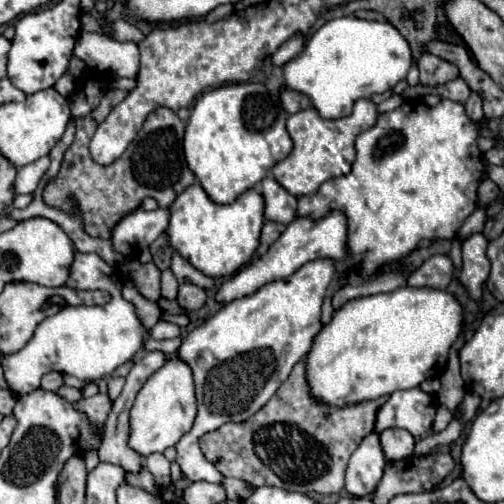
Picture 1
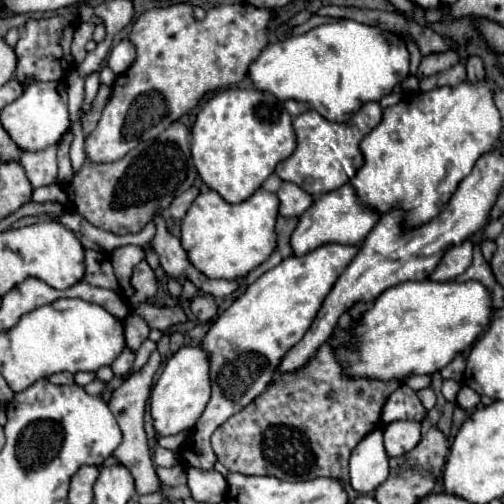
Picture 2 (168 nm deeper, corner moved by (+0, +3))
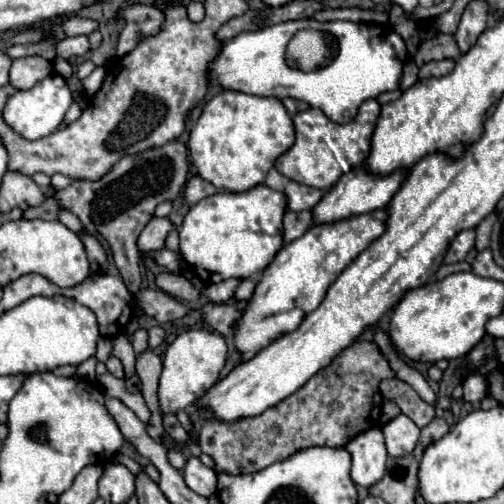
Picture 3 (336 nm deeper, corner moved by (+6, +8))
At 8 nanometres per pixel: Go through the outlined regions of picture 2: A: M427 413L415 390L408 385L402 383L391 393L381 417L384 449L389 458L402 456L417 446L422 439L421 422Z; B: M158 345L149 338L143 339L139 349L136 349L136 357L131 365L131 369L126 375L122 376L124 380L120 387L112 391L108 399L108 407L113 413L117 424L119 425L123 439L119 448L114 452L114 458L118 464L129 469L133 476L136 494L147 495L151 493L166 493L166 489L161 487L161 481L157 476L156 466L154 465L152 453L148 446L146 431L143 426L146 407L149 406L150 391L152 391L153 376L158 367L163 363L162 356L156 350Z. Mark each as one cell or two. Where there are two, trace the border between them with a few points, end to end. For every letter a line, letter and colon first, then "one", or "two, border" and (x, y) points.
A: two, border (420, 422), (409, 419), (394, 420), (383, 427)
B: two, border (155, 350), (139, 368), (124, 380)

